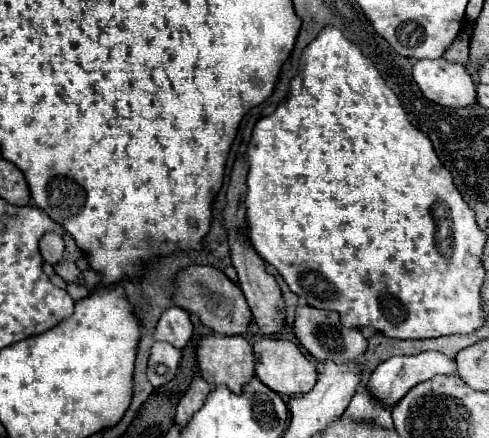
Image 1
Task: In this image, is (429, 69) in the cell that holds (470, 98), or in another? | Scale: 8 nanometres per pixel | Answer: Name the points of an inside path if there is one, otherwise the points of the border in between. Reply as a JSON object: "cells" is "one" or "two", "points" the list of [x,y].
{"cells":"one","points":[[437,82]]}

